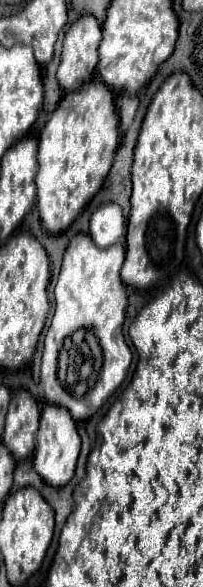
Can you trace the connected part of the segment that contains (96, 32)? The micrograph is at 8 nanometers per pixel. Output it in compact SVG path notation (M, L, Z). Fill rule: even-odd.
M81 16L65 34L61 64L57 80L63 92L73 92L79 86L93 80L93 72L99 60L97 48L101 42L101 26L91 16Z

